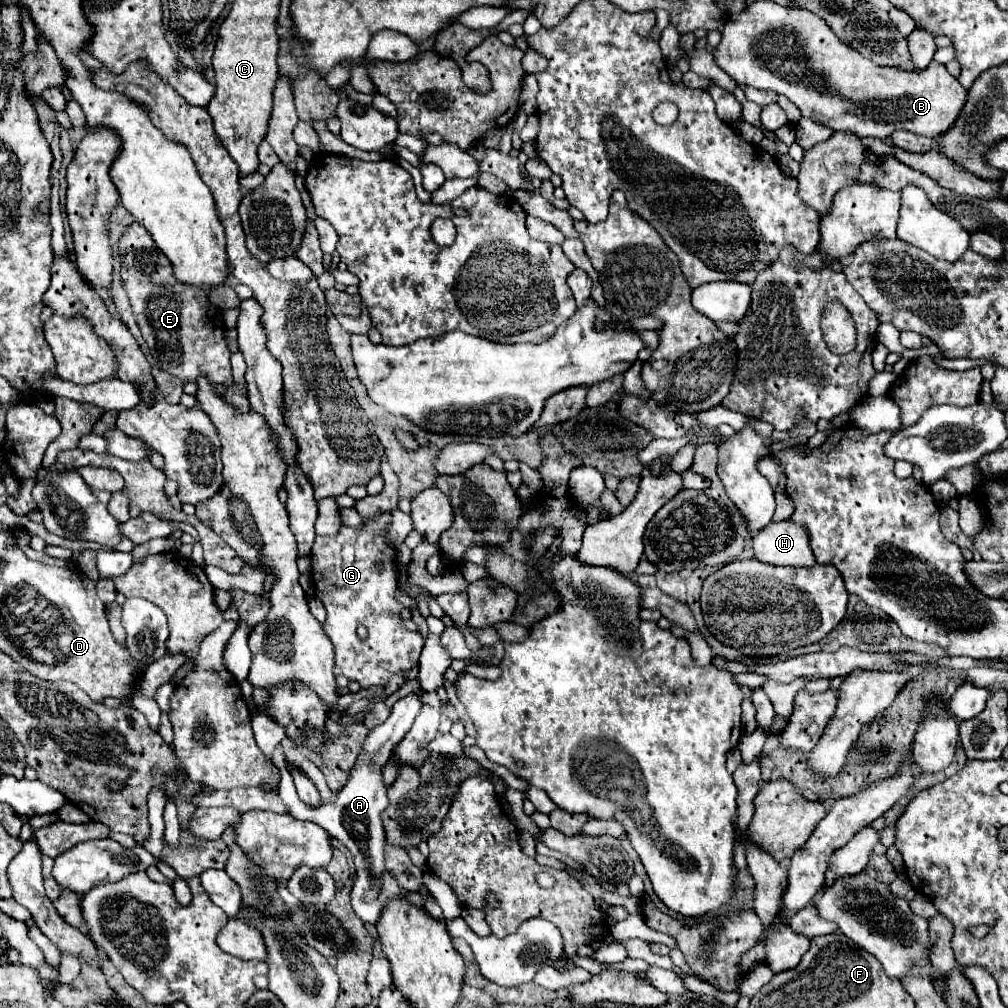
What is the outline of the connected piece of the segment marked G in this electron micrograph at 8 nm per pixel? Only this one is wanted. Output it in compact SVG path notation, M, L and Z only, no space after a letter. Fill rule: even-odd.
M390 513L364 521L362 529L340 527L336 537L316 537L310 551L316 595L324 603L324 633L334 645L334 673L358 681L362 687L384 687L392 673L410 671L420 657L424 639L402 627L402 605L396 601L398 559L384 541ZM364 625L368 637L360 639L356 629Z

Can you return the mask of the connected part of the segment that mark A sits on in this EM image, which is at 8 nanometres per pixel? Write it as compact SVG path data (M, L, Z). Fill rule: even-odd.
M416 693L398 699L398 703L392 705L390 717L382 725L374 727L368 733L368 737L364 739L362 749L356 757L354 767L352 767L352 773L348 777L348 783L342 787L338 797L334 801L322 801L318 807L306 805L306 803L302 803L302 799L298 799L292 777L286 771L283 750L278 747L273 753L272 761L282 771L282 781L278 785L278 793L280 793L282 801L286 803L286 807L290 809L290 815L300 821L312 821L312 823L324 827L332 837L336 837L352 853L354 863L356 863L356 879L352 885L352 909L364 923L376 923L386 901L402 895L402 889L398 887L396 879L384 867L386 837L384 837L384 827L382 827L380 815L388 807L388 797L386 797L386 783L382 779L382 767L388 763L392 749L410 731L416 715L420 713L420 707L422 707L422 701L420 701L420 695L416 695Z

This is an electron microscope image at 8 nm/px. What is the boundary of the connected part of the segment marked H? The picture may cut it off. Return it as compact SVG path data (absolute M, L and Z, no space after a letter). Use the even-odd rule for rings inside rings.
M792 519L770 523L768 527L760 529L752 543L756 559L770 565L812 567L816 563L806 529Z

